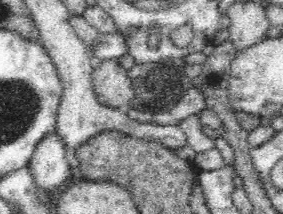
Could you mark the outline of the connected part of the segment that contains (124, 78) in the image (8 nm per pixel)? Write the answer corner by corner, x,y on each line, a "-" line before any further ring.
117,59
103,60
93,71
92,84
99,103
111,108
127,108
134,97
134,85

